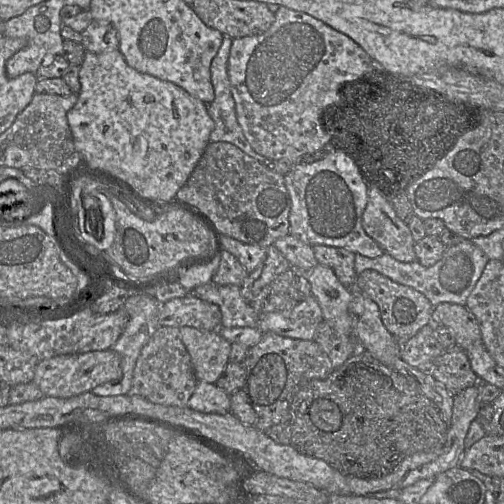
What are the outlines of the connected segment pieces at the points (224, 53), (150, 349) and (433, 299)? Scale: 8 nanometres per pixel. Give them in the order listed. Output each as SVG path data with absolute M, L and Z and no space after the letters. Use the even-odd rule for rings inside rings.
M223 35L222 44L211 62L210 72L215 98L207 106L208 114L213 119L215 127L210 134L210 142L232 143L264 164L266 157L252 148L237 120L236 104L228 76L228 58L232 41L230 36Z
M161 326L141 350L134 367L132 386L128 395L138 395L155 404L187 407L197 382L179 328Z
M470 239L447 247L443 257L434 265L424 267L420 262L401 262L384 253L377 258L368 258L355 254L355 271L358 274L364 270L375 270L392 281L409 286L422 293L433 307L440 303L453 303L465 306L467 298L482 275L489 258Z

